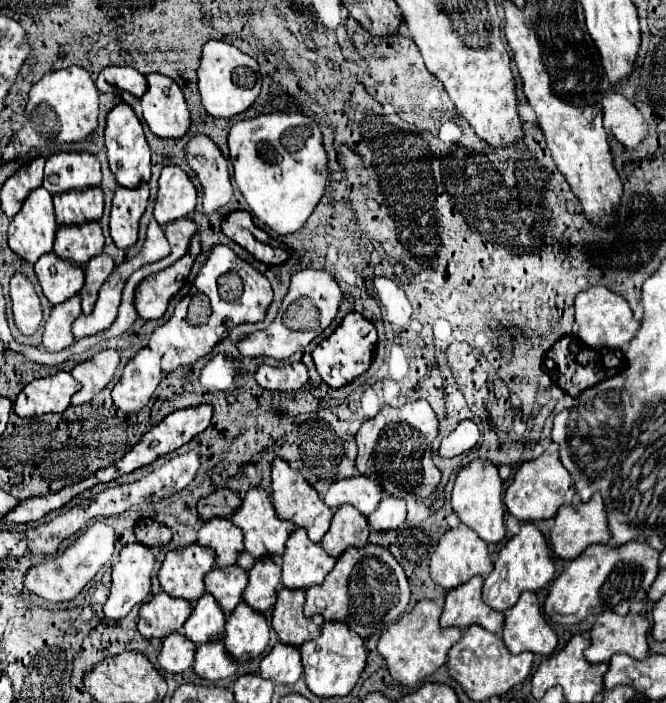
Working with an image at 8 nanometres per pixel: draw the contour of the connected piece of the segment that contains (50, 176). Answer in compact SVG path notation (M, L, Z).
M54 153L46 159L44 187L52 195L98 187L100 181L100 161L90 153Z

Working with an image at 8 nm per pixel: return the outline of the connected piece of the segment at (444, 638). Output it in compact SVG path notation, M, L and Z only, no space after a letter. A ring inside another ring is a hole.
M422 599L414 605L410 613L404 613L404 617L396 623L392 623L378 641L378 651L384 657L390 675L404 683L404 685L416 685L422 677L432 675L436 669L440 669L448 661L450 647L462 637L462 631L458 627L440 627L438 619L442 615L442 607L438 607L430 599Z

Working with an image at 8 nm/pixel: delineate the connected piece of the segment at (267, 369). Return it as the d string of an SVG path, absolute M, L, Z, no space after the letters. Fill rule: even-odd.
M290 363L282 367L260 365L256 381L262 389L270 391L296 391L308 383L308 369L304 363Z

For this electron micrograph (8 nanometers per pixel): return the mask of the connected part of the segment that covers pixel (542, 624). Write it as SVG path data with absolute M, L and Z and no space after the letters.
M524 591L518 599L518 603L510 609L510 611L504 611L506 615L506 623L504 623L504 643L506 647L512 651L512 653L524 653L524 651L532 651L532 653L538 653L538 655L550 655L556 645L558 645L558 637L556 633L552 631L552 627L548 625L542 609L540 609L540 601L538 601L538 595L532 593L532 591Z

